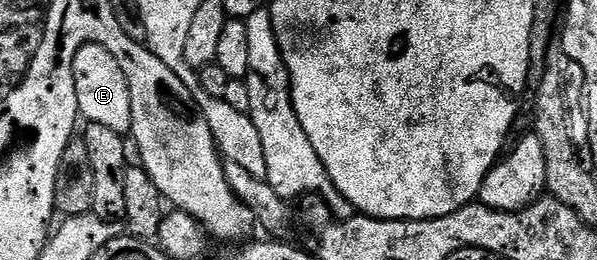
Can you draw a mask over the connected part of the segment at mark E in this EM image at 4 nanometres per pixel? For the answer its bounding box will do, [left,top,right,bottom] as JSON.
[72,44,136,134]

